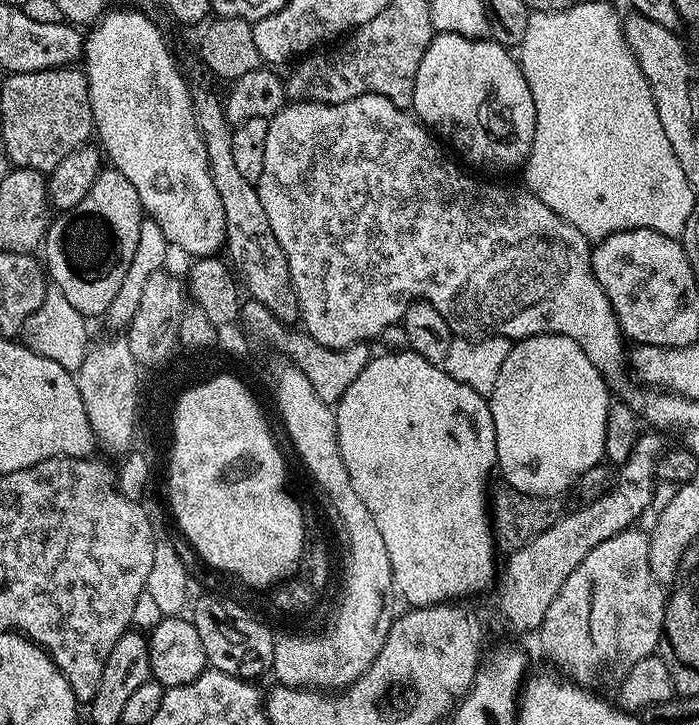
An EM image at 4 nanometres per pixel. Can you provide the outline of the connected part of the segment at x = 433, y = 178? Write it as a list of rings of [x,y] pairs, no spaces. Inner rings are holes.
[[[362,94],[358,98],[350,98],[350,102],[338,102],[337,104],[319,104],[318,102],[310,102],[309,100],[301,100],[299,102],[285,103],[284,107],[268,120],[268,129],[266,130],[266,159],[262,166],[262,178],[258,178],[255,187],[258,198],[261,199],[262,207],[266,210],[267,221],[274,232],[274,237],[278,238],[278,243],[282,246],[282,251],[289,260],[290,278],[293,282],[293,288],[297,292],[298,306],[300,307],[299,323],[302,325],[303,331],[309,336],[314,337],[322,346],[330,346],[331,348],[345,348],[346,346],[354,346],[355,344],[363,344],[365,342],[375,341],[382,334],[382,330],[386,330],[386,326],[394,326],[401,323],[409,306],[418,300],[424,300],[430,306],[434,306],[438,310],[438,314],[442,314],[442,318],[448,320],[448,325],[452,331],[453,337],[481,338],[485,336],[506,336],[509,340],[515,342],[525,340],[528,336],[537,336],[538,334],[562,334],[566,338],[574,338],[574,342],[578,342],[582,346],[582,350],[586,350],[586,354],[594,362],[594,366],[608,381],[609,385],[616,387],[618,385],[626,385],[628,380],[624,377],[626,374],[626,348],[624,352],[624,344],[626,345],[626,337],[620,330],[620,323],[614,314],[614,310],[610,304],[610,298],[606,298],[606,294],[602,290],[602,286],[598,282],[598,278],[594,278],[594,270],[592,269],[592,249],[587,236],[584,236],[575,228],[570,226],[570,222],[566,222],[558,214],[554,214],[554,210],[550,210],[550,206],[546,206],[546,202],[542,202],[533,192],[520,188],[503,188],[500,184],[487,184],[484,180],[475,180],[472,176],[467,176],[442,149],[438,143],[437,137],[433,135],[429,129],[425,128],[411,111],[394,106],[388,98],[382,98],[376,94]]]

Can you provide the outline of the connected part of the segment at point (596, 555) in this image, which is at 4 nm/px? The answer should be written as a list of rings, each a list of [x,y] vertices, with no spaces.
[[[636,531],[620,532],[614,538],[606,538],[602,546],[594,546],[594,550],[578,562],[578,570],[566,578],[562,590],[558,590],[554,602],[550,602],[550,610],[546,610],[546,618],[542,618],[542,626],[538,629],[540,648],[548,655],[549,662],[557,664],[565,672],[561,673],[581,688],[600,690],[603,684],[619,685],[634,662],[642,662],[642,658],[653,655],[659,649],[664,630],[666,592],[652,584],[656,582],[650,570],[649,533]]]

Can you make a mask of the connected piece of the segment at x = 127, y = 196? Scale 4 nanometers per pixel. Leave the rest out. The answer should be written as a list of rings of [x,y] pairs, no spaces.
[[[108,166],[101,170],[98,178],[94,178],[90,194],[86,194],[86,198],[82,198],[78,206],[74,206],[69,212],[59,213],[49,223],[48,235],[42,245],[42,260],[55,291],[66,294],[66,302],[70,302],[74,310],[78,310],[86,318],[103,317],[107,313],[110,302],[114,302],[118,289],[122,287],[122,278],[126,278],[130,261],[134,259],[134,250],[138,247],[138,230],[142,230],[145,218],[138,190],[134,190],[130,178],[126,178],[126,174],[122,174],[117,168]]]

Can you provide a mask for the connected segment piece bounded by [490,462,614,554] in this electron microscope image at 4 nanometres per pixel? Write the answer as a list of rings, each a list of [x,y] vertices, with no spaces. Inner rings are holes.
[[[607,463],[594,465],[586,474],[582,474],[574,485],[576,496],[569,495],[567,499],[555,496],[535,496],[522,494],[522,490],[514,490],[510,485],[501,483],[500,489],[493,491],[490,496],[490,519],[492,521],[492,535],[496,547],[501,553],[516,552],[522,546],[529,544],[538,534],[552,528],[554,522],[568,515],[570,509],[575,510],[582,504],[589,504],[598,499],[603,492],[608,491],[614,483],[614,472]],[[569,499],[569,500],[568,500]],[[568,500],[568,504],[567,501]]]

